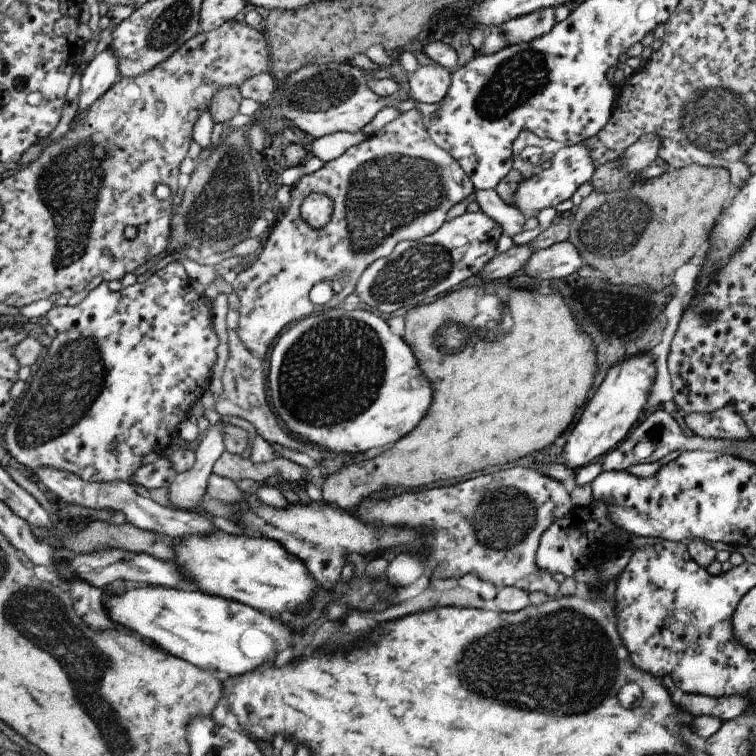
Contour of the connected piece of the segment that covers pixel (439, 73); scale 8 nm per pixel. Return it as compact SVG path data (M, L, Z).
M434 63L421 66L408 74L408 98L413 98L416 102L440 102L446 96L450 83L451 73L442 65Z

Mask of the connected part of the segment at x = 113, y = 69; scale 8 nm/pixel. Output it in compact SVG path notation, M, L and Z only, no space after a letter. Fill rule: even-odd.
M107 48L98 54L81 74L81 90L78 98L79 109L76 116L83 113L120 79L117 58Z

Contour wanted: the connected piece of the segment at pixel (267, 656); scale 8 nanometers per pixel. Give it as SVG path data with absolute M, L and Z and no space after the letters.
M143 585L126 589L122 594L104 592L103 596L108 616L116 624L126 626L133 634L145 640L148 638L156 647L201 669L210 668L221 676L226 672L226 677L238 677L238 674L274 662L276 654L284 650L284 642L288 644L290 636L304 634L304 630L293 631L280 620L274 620L250 606L202 592Z

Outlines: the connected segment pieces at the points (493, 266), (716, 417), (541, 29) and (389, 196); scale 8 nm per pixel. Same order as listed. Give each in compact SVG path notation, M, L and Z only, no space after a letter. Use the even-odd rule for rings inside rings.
M531 244L526 246L513 246L506 252L494 255L480 270L476 272L478 278L483 281L500 280L504 276L510 276L518 272L526 264L527 258L537 251Z
M732 406L709 413L687 413L685 422L695 435L701 437L752 439L751 432Z
M541 8L534 12L517 16L503 22L501 33L508 45L529 43L531 40L548 34L556 22L554 21L554 8Z
M416 109L401 112L396 119L384 125L373 135L366 137L366 140L363 140L360 144L351 146L344 154L342 154L342 156L324 163L318 171L303 176L291 187L290 206L279 215L277 221L272 224L271 228L267 231L262 246L258 251L258 259L256 259L249 269L238 271L235 281L232 283L233 290L240 300L240 318L236 330L238 331L242 342L244 342L249 349L256 351L262 360L268 349L272 348L274 342L276 342L276 338L280 336L280 332L286 330L286 326L288 326L290 322L295 323L300 319L306 318L310 314L322 312L322 310L327 311L341 304L347 296L350 296L350 294L355 292L355 284L371 262L374 262L380 257L389 255L400 241L418 240L419 238L436 232L436 230L446 222L446 214L448 214L448 210L450 210L452 206L458 204L458 202L469 201L473 198L475 192L473 182L466 176L464 169L456 162L456 159L433 142L428 130L424 128L422 118L422 113L418 112ZM312 194L325 195L332 201L332 214L329 216L328 222L326 222L322 228L314 228L311 224L308 224L308 221L305 221L301 215L301 204L306 200L308 195ZM334 278L338 278L338 280L344 282L344 284L342 284L342 292L334 294L334 298L331 298L324 306L316 308L316 304L311 304L312 300L310 300L309 297L310 290L312 290L312 287L315 284L318 284L318 282L322 282L322 280L334 280Z

